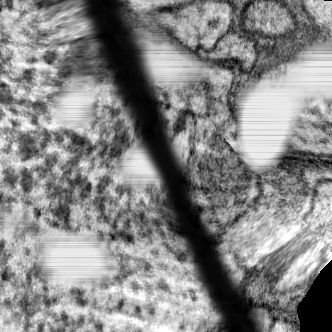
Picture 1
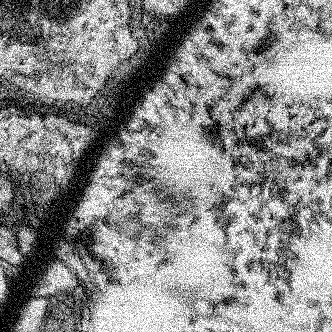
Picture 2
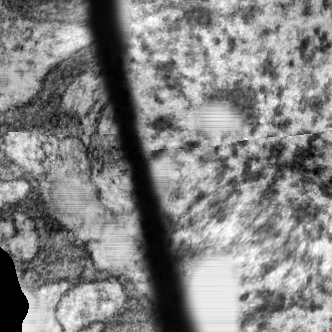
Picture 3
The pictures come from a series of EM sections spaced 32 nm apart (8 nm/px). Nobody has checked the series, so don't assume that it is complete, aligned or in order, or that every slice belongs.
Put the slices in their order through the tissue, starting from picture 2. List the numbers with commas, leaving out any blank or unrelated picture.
2, 1, 3

